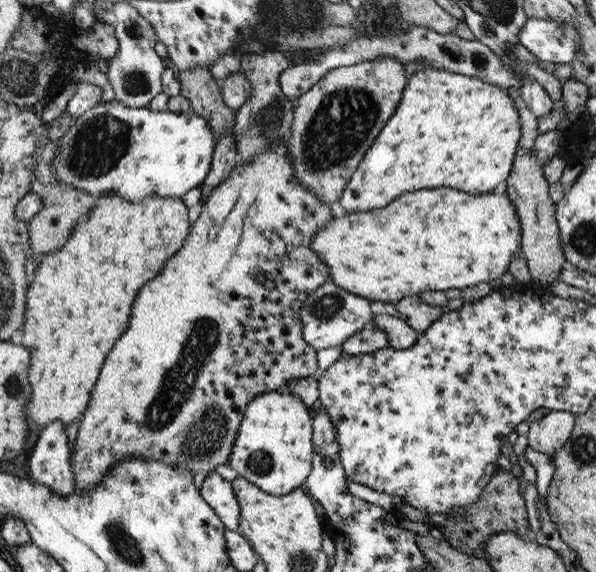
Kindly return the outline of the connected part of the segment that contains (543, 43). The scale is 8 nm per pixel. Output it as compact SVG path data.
M527 18L518 40L538 61L555 64L570 63L580 47L578 30L568 22L560 24L556 20Z

